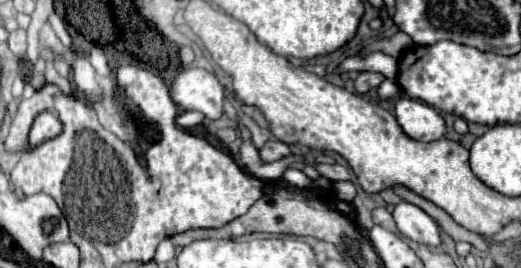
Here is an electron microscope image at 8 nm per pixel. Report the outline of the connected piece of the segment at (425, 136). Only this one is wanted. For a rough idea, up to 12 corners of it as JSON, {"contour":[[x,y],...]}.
{"contour":[[399,97],[395,119],[415,141],[445,137],[443,117],[427,103]]}

